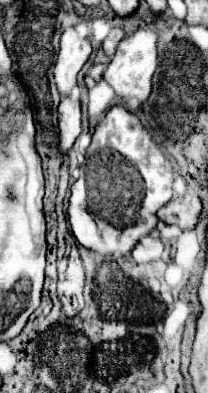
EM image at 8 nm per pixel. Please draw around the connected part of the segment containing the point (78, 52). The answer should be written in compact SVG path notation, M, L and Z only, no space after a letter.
M68 27L60 37L60 53L54 67L54 79L58 85L58 91L62 95L68 95L74 85L76 77L82 69L82 65L88 61L92 53L90 39L80 37L80 33L74 27Z

